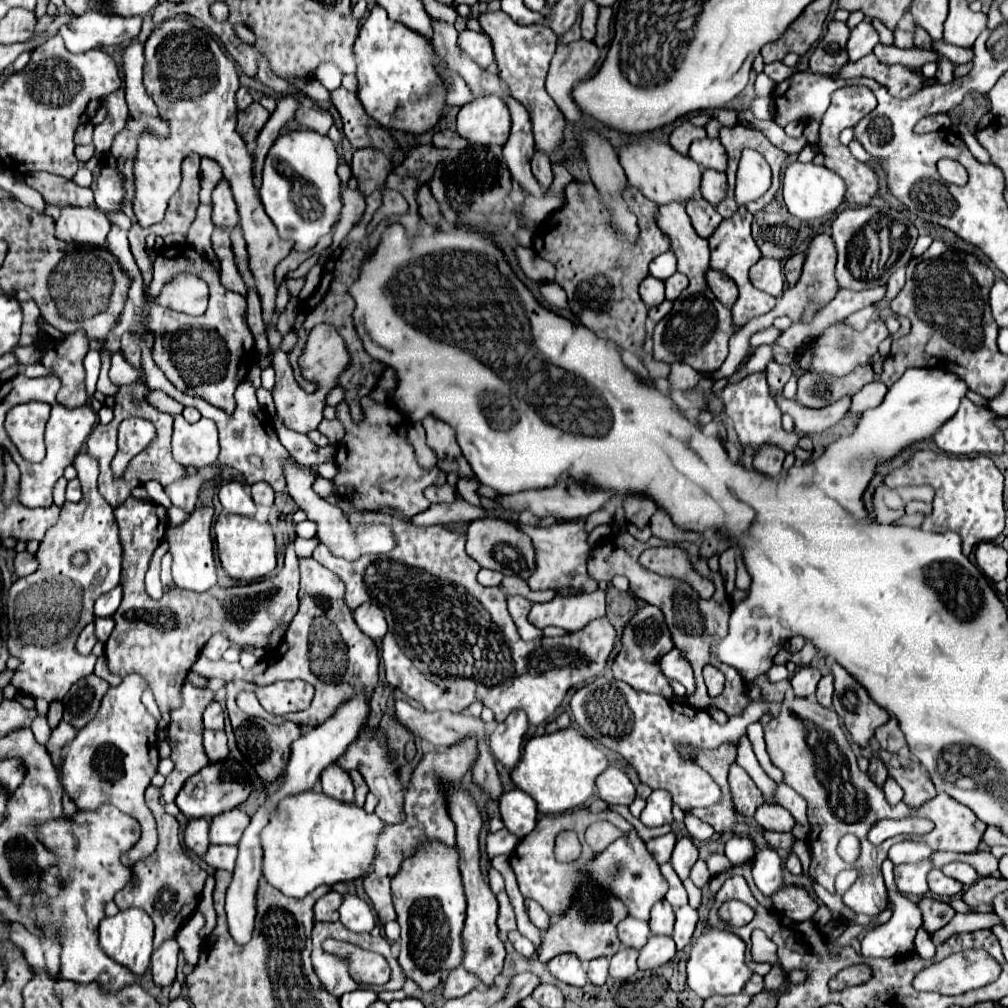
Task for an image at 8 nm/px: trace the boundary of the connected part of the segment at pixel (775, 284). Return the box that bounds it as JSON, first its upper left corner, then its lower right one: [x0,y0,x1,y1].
[751,259,785,297]

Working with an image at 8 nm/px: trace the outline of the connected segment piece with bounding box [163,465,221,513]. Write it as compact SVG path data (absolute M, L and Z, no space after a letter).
M209 465L209 467L203 467L201 471L197 471L193 477L177 479L177 483L171 483L169 487L163 487L163 491L167 493L167 497L171 499L171 503L175 507L181 507L185 513L191 513L195 509L199 489L207 481L217 479L217 477L221 477L221 465Z

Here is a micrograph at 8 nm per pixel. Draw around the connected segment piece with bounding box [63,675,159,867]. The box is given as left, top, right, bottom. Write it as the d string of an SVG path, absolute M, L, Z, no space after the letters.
M127 675L121 681L121 685L109 687L109 691L105 693L105 699L101 701L101 707L99 707L95 719L89 721L75 735L75 739L69 743L69 747L65 751L65 761L63 761L63 787L79 809L97 809L103 803L111 803L117 809L121 809L123 813L127 813L139 821L141 839L135 843L133 849L129 849L127 853L121 855L121 863L127 867L133 867L133 863L149 857L157 847L155 819L153 819L153 815L147 809L145 799L143 799L143 793L149 787L151 777L157 773L157 763L159 763L159 755L155 749L157 747L157 735L155 735L157 721L147 711L147 707L141 703L141 693L145 689L147 689L147 683L145 683L145 679L141 679L141 675Z

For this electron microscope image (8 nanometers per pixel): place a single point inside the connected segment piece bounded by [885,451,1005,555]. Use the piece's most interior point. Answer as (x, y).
(969, 500)

